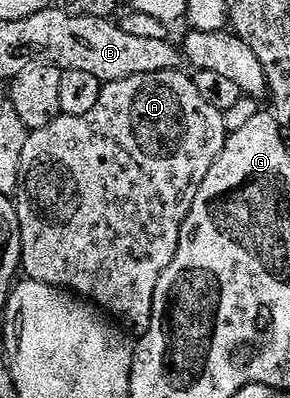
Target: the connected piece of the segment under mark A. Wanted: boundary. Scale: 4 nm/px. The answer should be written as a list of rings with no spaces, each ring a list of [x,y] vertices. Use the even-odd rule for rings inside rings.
[[[179,69],[179,70],[177,70],[177,71],[161,71],[161,72],[160,72],[160,73],[144,73],[144,74],[143,74],[143,75],[137,75],[137,76],[136,76],[136,77],[128,77],[128,78],[127,78],[127,79],[121,79],[121,80],[120,80],[120,81],[116,81],[116,82],[115,82],[115,83],[108,83],[108,84],[105,84],[105,86],[103,86],[103,89],[102,89],[102,92],[101,92],[101,93],[100,93],[100,101],[96,101],[96,105],[95,105],[95,106],[94,106],[94,108],[92,108],[92,113],[84,113],[84,117],[72,117],[72,116],[71,116],[71,115],[68,115],[68,116],[65,116],[65,118],[63,118],[63,119],[62,119],[62,120],[61,120],[61,121],[59,121],[59,122],[56,122],[56,123],[50,123],[50,124],[49,124],[49,125],[47,125],[47,127],[40,127],[40,128],[37,128],[37,129],[34,129],[34,130],[31,130],[31,131],[30,131],[30,132],[29,132],[29,134],[27,134],[27,137],[26,137],[26,144],[25,144],[25,145],[24,145],[24,153],[23,153],[23,154],[22,154],[22,156],[21,156],[21,157],[20,157],[20,177],[19,177],[19,178],[18,178],[18,194],[17,194],[17,196],[16,196],[16,206],[17,206],[17,208],[18,208],[18,220],[19,220],[19,221],[20,221],[20,237],[21,237],[21,238],[22,238],[22,262],[21,262],[21,264],[20,264],[20,267],[21,267],[21,270],[22,270],[22,271],[23,271],[23,272],[25,272],[25,271],[26,271],[26,272],[25,272],[25,274],[26,274],[26,275],[27,275],[27,276],[29,276],[29,278],[32,278],[32,279],[34,279],[34,280],[35,280],[35,281],[37,281],[37,282],[38,282],[38,283],[46,283],[46,284],[47,284],[47,285],[49,285],[49,287],[60,287],[60,288],[62,288],[62,290],[64,290],[64,291],[68,291],[68,292],[71,292],[71,293],[73,293],[73,294],[74,294],[74,295],[75,295],[75,296],[78,296],[78,297],[81,297],[81,298],[82,298],[82,299],[83,299],[83,300],[86,300],[86,301],[89,301],[89,302],[90,302],[90,303],[91,303],[91,304],[93,304],[93,306],[94,306],[94,307],[95,307],[95,308],[98,308],[98,309],[101,309],[101,310],[102,310],[102,311],[103,311],[103,312],[105,312],[105,314],[106,314],[106,315],[107,315],[107,316],[109,316],[109,318],[110,318],[110,319],[111,319],[111,320],[113,320],[113,322],[114,322],[114,323],[115,323],[115,324],[117,324],[117,326],[119,326],[119,327],[121,327],[121,328],[122,328],[122,330],[123,330],[123,331],[125,331],[125,332],[126,332],[126,334],[127,334],[127,336],[130,336],[130,337],[141,337],[141,336],[144,336],[144,335],[146,335],[146,334],[147,334],[147,333],[148,333],[148,329],[149,329],[149,328],[150,328],[150,326],[151,326],[151,325],[152,325],[152,305],[153,305],[153,304],[154,304],[154,294],[155,294],[155,293],[156,293],[156,285],[157,285],[157,284],[158,284],[158,282],[159,282],[159,281],[160,281],[160,277],[161,277],[161,276],[162,276],[162,274],[163,274],[163,273],[164,273],[164,269],[168,269],[168,265],[169,265],[169,264],[170,264],[170,262],[171,262],[171,261],[172,261],[172,257],[173,257],[173,256],[174,256],[174,254],[175,254],[175,253],[176,253],[176,249],[177,249],[177,248],[178,248],[178,242],[179,242],[179,241],[180,241],[180,229],[181,229],[181,228],[182,228],[182,226],[183,226],[183,225],[184,225],[184,221],[185,221],[185,220],[186,220],[186,218],[187,218],[187,217],[188,217],[188,213],[189,213],[189,212],[190,212],[190,210],[191,210],[191,209],[192,209],[192,201],[196,201],[196,193],[197,193],[197,192],[198,192],[198,190],[199,190],[199,189],[200,189],[200,185],[201,185],[201,184],[202,184],[202,182],[203,182],[203,181],[204,181],[204,177],[208,177],[208,169],[212,169],[212,165],[213,165],[213,164],[214,164],[214,162],[215,162],[215,161],[216,161],[216,157],[220,157],[220,153],[221,153],[221,152],[222,152],[222,150],[223,150],[223,149],[224,149],[224,145],[225,145],[225,144],[226,144],[226,136],[227,136],[227,134],[228,134],[228,126],[227,126],[227,127],[226,127],[226,119],[227,119],[227,116],[226,116],[226,115],[225,115],[225,114],[223,114],[223,112],[221,112],[221,111],[217,111],[217,110],[216,110],[216,109],[212,109],[212,105],[208,105],[208,103],[207,103],[207,102],[206,102],[206,101],[204,101],[204,99],[203,99],[203,98],[202,98],[202,97],[200,97],[200,91],[199,91],[199,90],[198,90],[198,89],[196,89],[196,85],[195,85],[195,84],[194,84],[194,80],[193,80],[193,78],[191,78],[191,76],[190,76],[190,75],[189,75],[189,74],[188,74],[188,75],[187,75],[187,76],[186,76],[186,75],[185,75],[185,73],[184,73],[184,72],[185,72],[185,70],[182,70],[182,69]]]

